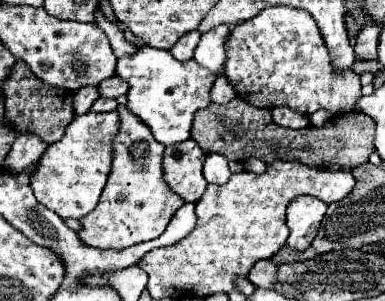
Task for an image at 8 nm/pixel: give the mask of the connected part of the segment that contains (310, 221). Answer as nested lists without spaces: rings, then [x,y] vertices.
[[[301,195],[293,199],[287,207],[287,227],[291,235],[285,245],[295,251],[305,251],[317,235],[325,211],[327,211],[327,203],[323,203],[321,199],[309,195]]]

